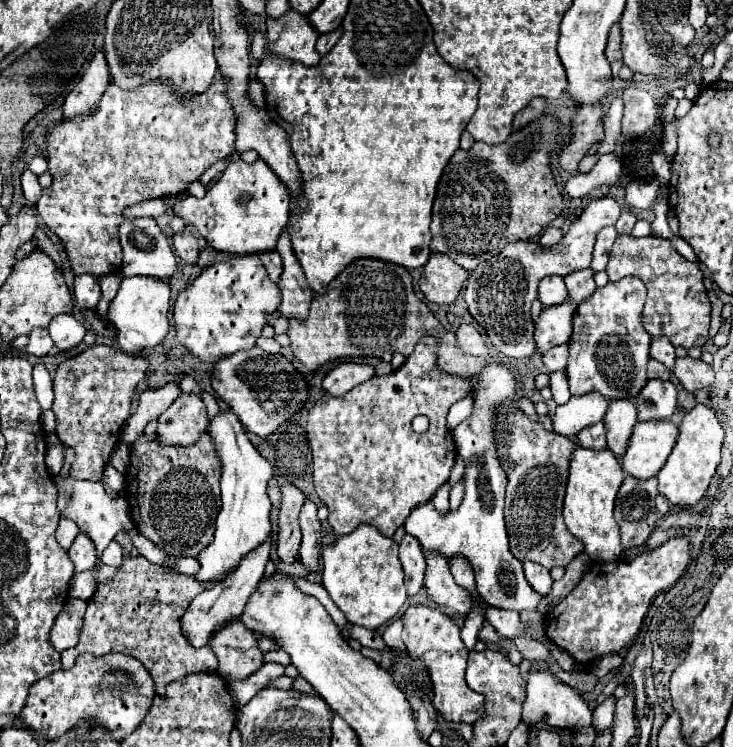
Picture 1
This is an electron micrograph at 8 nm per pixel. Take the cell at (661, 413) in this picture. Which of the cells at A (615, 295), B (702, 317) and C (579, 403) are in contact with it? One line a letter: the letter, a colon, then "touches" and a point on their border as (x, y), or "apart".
A: touches (641, 389)
B: apart
C: apart

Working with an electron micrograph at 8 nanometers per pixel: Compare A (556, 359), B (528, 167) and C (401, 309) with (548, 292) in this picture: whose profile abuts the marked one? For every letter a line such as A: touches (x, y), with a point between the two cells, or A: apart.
A: apart
B: apart
C: apart

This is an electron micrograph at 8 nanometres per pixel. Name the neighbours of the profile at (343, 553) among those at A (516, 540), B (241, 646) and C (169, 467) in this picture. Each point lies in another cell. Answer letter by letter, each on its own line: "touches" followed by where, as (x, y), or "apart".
A: apart
B: apart
C: apart

